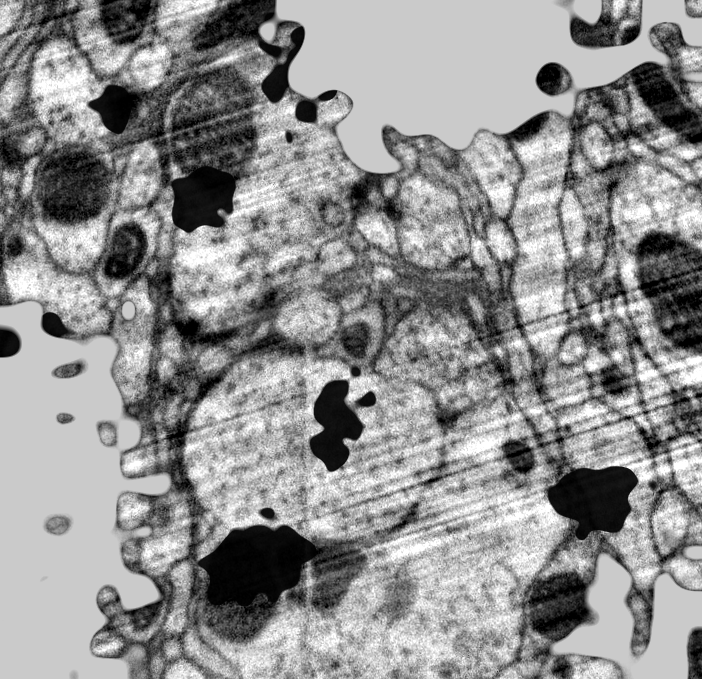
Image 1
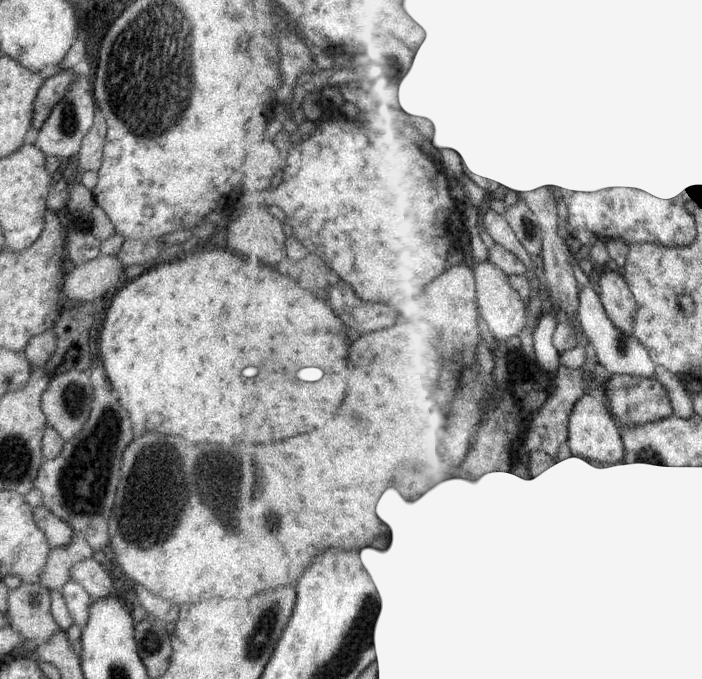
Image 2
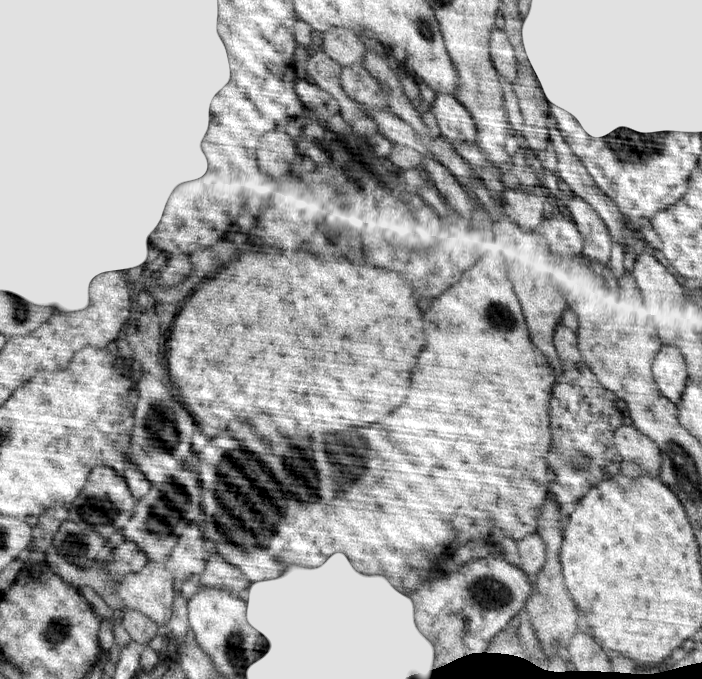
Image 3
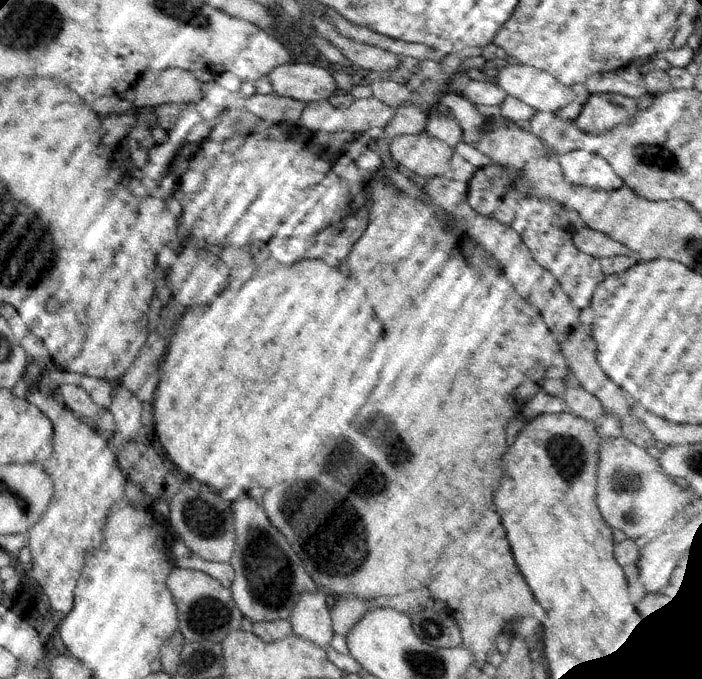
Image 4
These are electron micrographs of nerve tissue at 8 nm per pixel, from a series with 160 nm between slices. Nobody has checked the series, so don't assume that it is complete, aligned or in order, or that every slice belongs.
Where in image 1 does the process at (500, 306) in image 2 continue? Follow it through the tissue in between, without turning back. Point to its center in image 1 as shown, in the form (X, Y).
(567, 386)

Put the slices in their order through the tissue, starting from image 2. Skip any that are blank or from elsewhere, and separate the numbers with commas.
2, 4, 3, 1

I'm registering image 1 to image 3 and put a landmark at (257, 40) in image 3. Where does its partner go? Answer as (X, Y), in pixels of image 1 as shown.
(329, 151)

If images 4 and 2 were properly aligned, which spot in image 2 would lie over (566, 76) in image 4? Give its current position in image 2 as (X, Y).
(652, 340)

